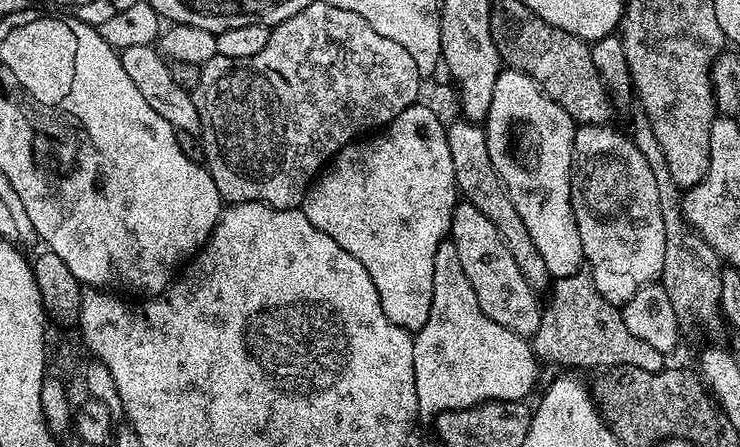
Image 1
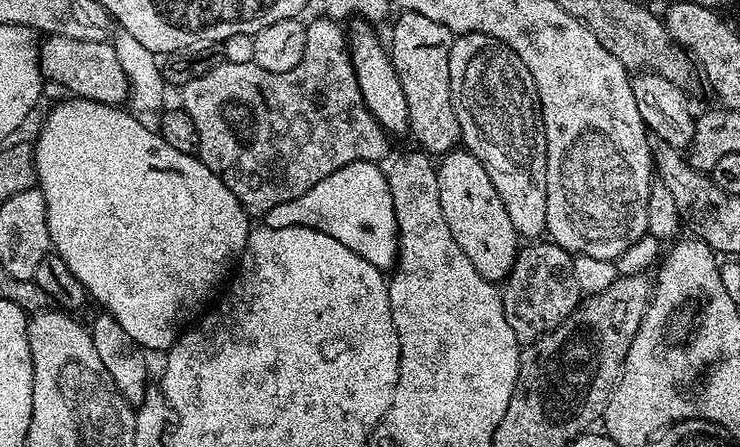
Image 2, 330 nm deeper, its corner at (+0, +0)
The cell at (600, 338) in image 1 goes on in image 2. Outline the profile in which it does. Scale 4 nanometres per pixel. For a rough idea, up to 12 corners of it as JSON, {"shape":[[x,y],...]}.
{"shape":[[551,240],[517,251],[501,300],[522,346],[580,304],[573,255]]}

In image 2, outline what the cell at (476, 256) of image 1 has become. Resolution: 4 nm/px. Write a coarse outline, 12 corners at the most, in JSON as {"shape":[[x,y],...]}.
{"shape":[[439,157],[438,202],[482,278],[506,281],[518,237],[486,166]]}

